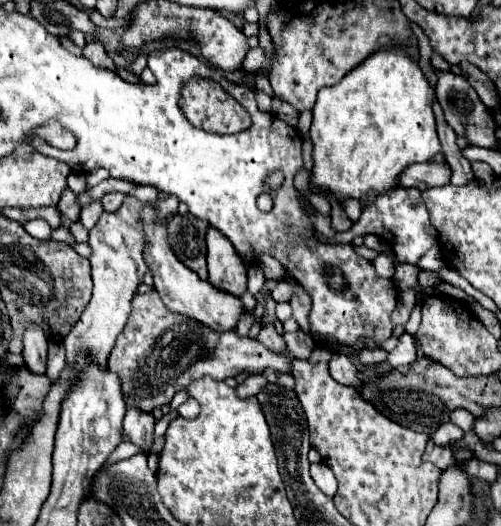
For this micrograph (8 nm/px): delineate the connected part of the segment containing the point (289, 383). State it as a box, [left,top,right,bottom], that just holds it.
[263,370,295,388]

